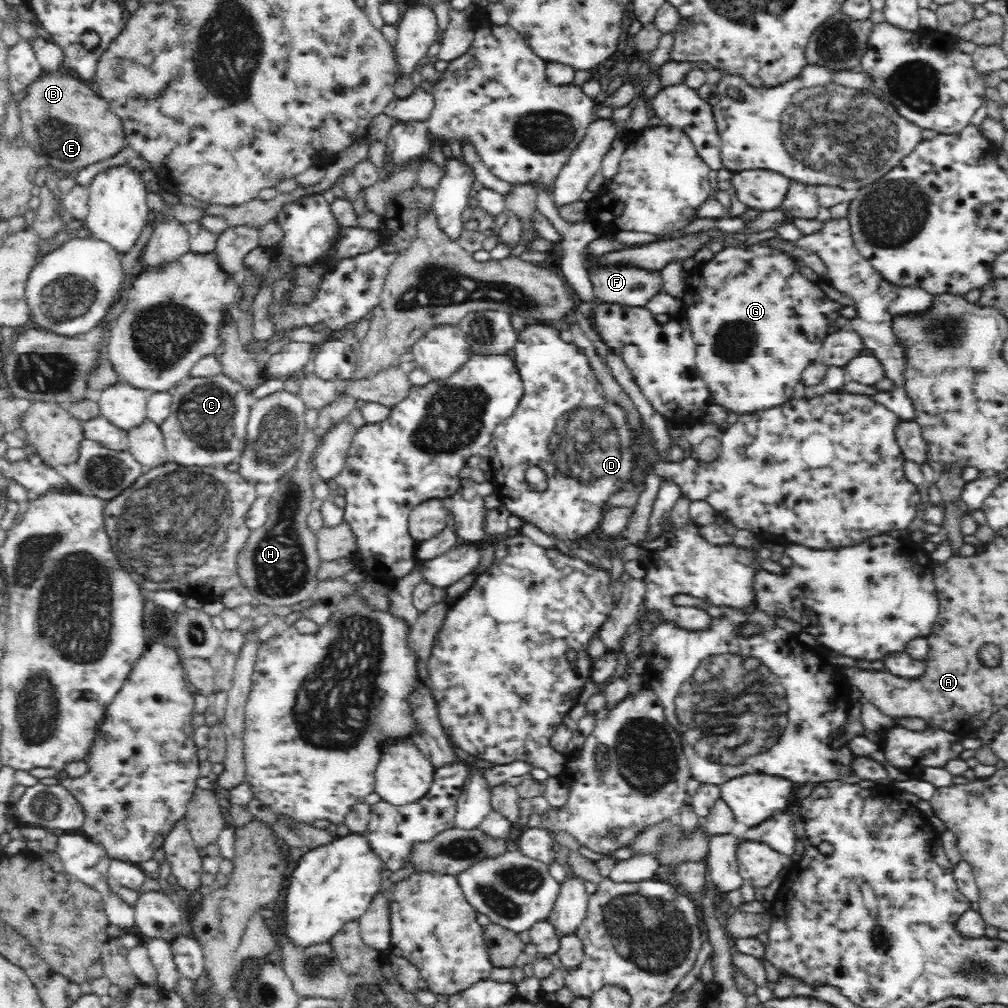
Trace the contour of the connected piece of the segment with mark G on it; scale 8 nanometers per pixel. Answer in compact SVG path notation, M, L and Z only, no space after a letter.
M750 241L747 244L740 244L732 242L729 246L724 246L720 252L715 254L714 258L709 262L697 265L691 272L688 278L688 284L694 288L694 296L698 296L698 300L694 304L690 304L688 308L682 308L682 315L690 324L691 334L694 342L696 342L697 354L696 365L700 374L708 384L708 389L712 392L712 399L714 403L724 407L730 413L737 413L738 415L756 412L756 410L772 409L776 406L785 404L792 399L794 387L801 380L803 371L816 358L820 358L820 350L824 344L825 338L828 336L828 328L830 324L834 323L836 318L842 316L838 310L842 308L836 300L830 300L822 290L818 282L810 282L808 278L804 278L798 271L799 263L796 264L794 257L786 251L780 249L769 248L768 246L758 246L756 243Z

